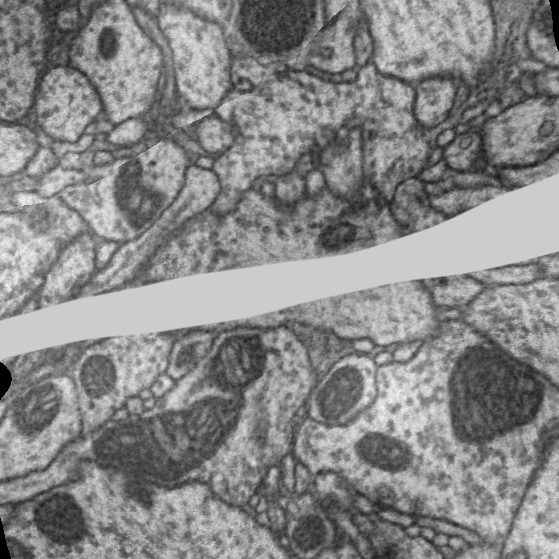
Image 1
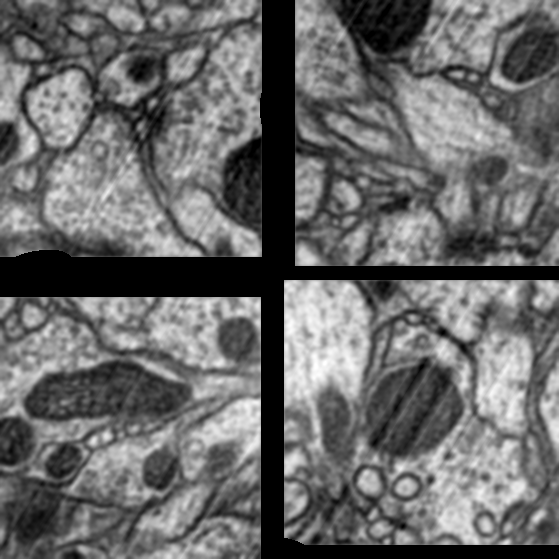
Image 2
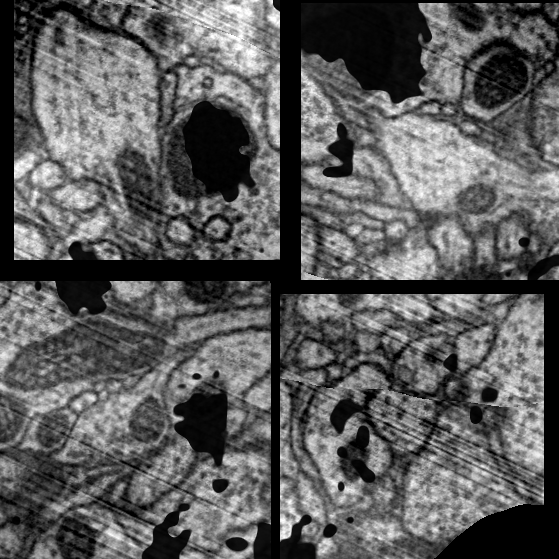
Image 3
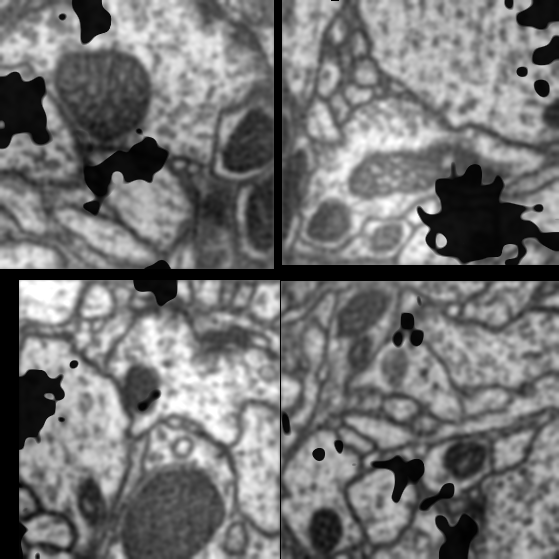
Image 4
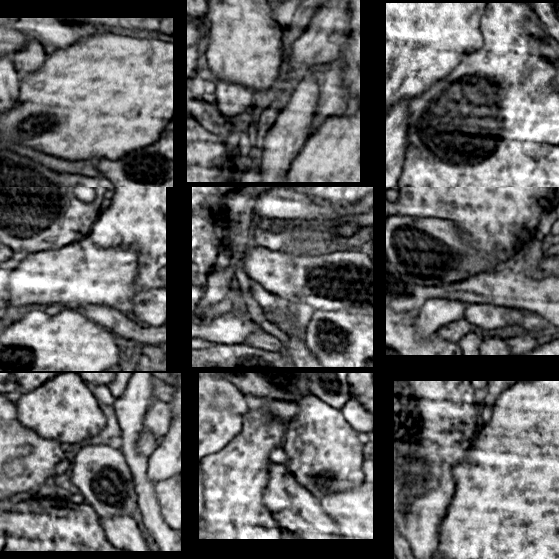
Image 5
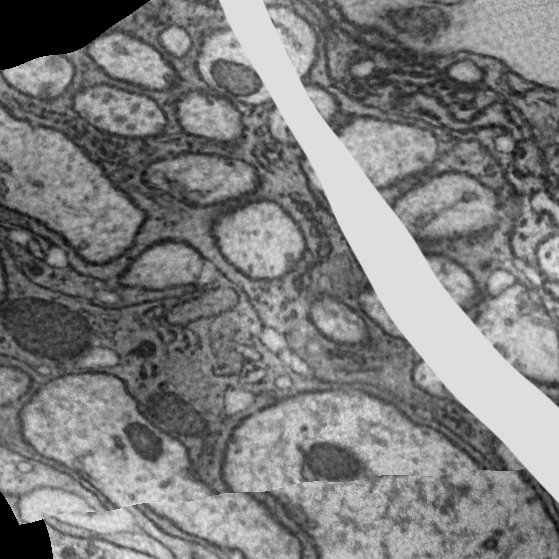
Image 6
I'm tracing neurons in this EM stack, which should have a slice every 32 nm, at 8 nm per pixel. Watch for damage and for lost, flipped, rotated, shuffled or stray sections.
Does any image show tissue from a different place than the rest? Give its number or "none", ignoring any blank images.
6

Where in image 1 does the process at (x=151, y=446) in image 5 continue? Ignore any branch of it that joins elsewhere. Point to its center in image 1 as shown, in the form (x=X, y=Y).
(x=44, y=159)

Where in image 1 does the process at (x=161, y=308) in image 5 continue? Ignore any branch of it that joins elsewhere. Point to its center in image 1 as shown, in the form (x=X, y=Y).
(x=214, y=136)

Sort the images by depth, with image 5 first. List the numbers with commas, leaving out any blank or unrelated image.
5, 4, 2, 3, 1

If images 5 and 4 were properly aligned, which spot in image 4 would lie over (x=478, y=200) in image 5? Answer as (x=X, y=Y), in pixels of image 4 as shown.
(x=203, y=81)

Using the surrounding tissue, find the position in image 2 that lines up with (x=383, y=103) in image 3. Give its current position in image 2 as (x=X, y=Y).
(x=410, y=61)

